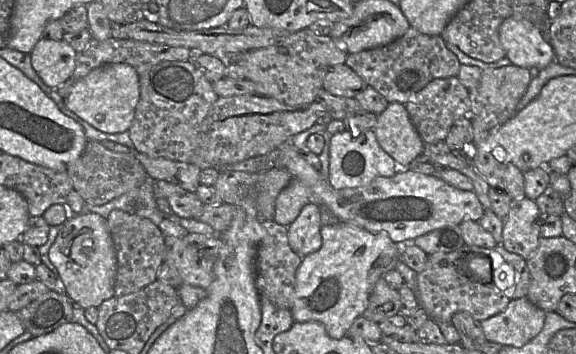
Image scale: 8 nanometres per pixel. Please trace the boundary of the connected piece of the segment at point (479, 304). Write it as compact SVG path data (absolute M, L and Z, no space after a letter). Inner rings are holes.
M465 244L453 252L428 255L425 269L417 276L417 300L428 317L436 323L451 322L452 316L460 311L483 321L505 310L510 301L526 297L529 285L527 262L520 255L507 251L502 244L494 248ZM469 253L483 254L491 260L493 277L490 283L482 283L467 274L466 255Z

